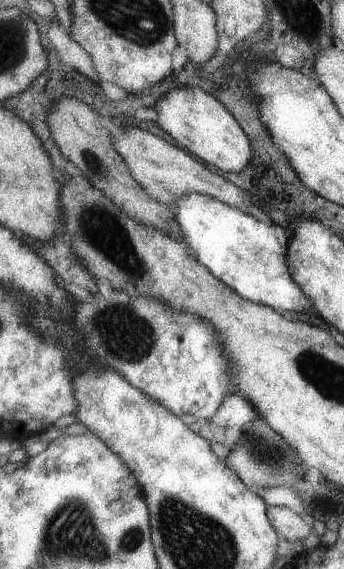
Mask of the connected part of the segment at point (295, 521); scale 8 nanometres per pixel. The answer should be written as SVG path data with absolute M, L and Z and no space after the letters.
M269 505L267 507L269 513L269 521L273 523L273 527L277 529L277 533L281 537L285 537L287 541L297 541L297 539L305 539L311 533L309 521L305 521L303 517L299 517L295 511L291 511L289 507L275 507Z

